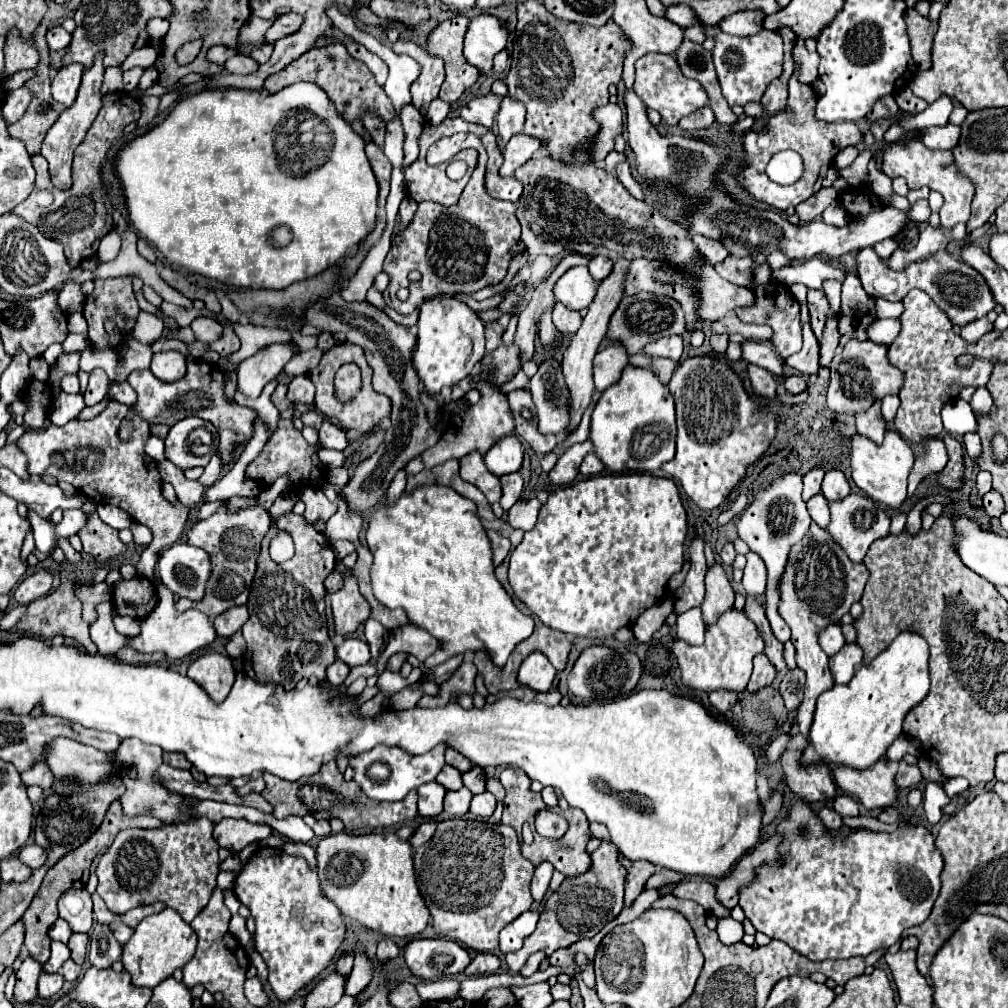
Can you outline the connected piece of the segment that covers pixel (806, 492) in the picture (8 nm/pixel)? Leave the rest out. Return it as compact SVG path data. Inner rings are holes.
M815 468L815 470L811 470L811 472L807 472L805 476L803 476L803 500L807 502L811 496L815 496L815 494L819 494L819 490L821 490L821 482L823 482L823 470L821 468Z

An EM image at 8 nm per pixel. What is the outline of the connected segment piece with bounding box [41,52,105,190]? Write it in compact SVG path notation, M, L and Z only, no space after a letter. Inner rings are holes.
M99 52L99 56L95 56L93 66L83 72L83 80L81 80L81 86L79 86L79 94L77 94L75 104L71 108L65 108L61 112L61 116L57 118L57 122L45 134L45 140L43 140L43 146L41 146L41 154L47 158L49 170L51 170L51 178L53 178L53 186L59 188L59 190L67 190L73 184L73 180L71 180L73 150L85 138L89 126L93 124L93 118L97 116L97 112L101 108L101 82L103 82L103 72L105 72L103 52Z

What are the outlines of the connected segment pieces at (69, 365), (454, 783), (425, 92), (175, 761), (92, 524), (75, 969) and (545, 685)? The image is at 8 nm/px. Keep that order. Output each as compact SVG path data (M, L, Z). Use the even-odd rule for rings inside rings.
M81 352L63 354L55 366L51 366L51 378L53 378L53 386L57 388L59 380L63 374L77 374L79 372L79 361Z
M443 766L443 770L435 778L435 782L439 782L441 786L445 786L445 790L459 790L459 788L463 788L461 772L455 770L453 766Z
M402 39L394 43L392 49L397 54L409 54L411 58L415 58L423 66L419 78L411 86L411 96L413 96L415 108L429 106L429 102L433 98L437 98L439 84L443 84L443 76L445 76L443 74L443 60L439 60L437 56L431 56L421 46Z
M163 752L163 762L169 764L171 768L183 768L183 770L191 770L191 762L187 762L187 758L183 754L169 754L169 752Z
M97 512L87 514L87 524L77 532L83 542L83 552L93 554L99 564L107 564L111 558L123 554L127 546L119 540L117 530L103 524Z
M67 960L67 962L63 964L63 968L61 968L61 974L63 974L63 978L65 978L67 982L73 982L73 980L79 978L79 974L81 974L81 966L75 964L73 960Z
M543 652L529 654L517 672L517 682L535 692L547 692L553 684L553 678L555 668L551 666L551 662Z

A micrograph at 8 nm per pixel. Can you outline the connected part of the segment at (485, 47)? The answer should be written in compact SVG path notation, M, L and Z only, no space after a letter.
M475 16L465 34L463 56L469 64L479 68L483 74L491 70L493 56L501 52L507 44L507 30L495 16Z

